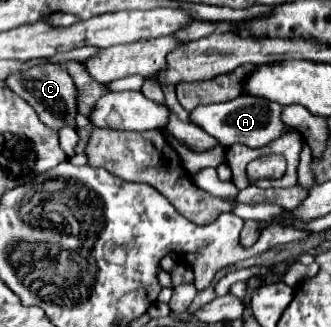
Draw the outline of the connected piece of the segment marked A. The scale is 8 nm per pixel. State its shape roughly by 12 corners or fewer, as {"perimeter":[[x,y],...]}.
{"perimeter":[[260,96],[194,108],[222,146],[262,148],[286,130],[282,106]]}

